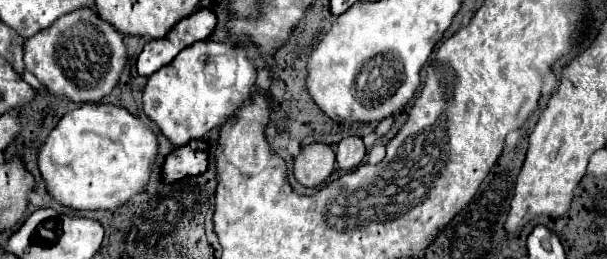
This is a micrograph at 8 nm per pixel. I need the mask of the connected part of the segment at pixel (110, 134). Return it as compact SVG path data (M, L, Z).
M82 105L74 111L68 111L58 125L50 131L42 147L38 149L38 169L46 183L48 193L54 201L68 209L94 211L94 209L110 209L124 205L130 197L138 195L150 179L150 169L158 153L156 135L134 115L130 115L124 107L116 105Z

